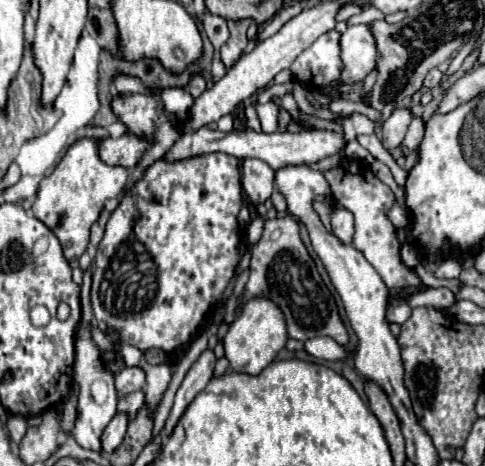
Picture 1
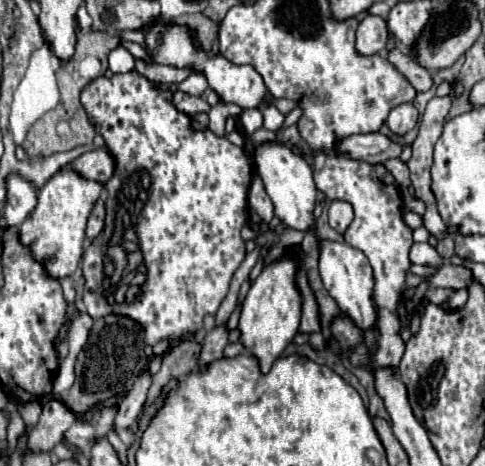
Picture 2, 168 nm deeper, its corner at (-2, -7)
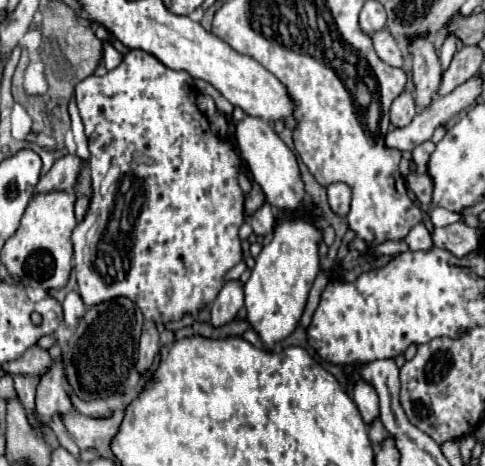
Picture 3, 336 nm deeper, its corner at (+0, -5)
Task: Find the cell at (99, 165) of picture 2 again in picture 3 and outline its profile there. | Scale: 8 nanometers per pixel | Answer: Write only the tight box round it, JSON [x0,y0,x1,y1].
[34,155,86,195]

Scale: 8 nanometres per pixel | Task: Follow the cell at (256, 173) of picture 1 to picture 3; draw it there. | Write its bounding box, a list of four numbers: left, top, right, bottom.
[248,203,274,237]

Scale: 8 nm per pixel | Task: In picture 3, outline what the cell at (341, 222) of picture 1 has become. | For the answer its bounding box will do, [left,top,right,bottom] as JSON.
[328,183,352,217]

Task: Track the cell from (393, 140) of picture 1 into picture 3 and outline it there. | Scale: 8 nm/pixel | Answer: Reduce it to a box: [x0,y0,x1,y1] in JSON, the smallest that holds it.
[390,91,416,127]

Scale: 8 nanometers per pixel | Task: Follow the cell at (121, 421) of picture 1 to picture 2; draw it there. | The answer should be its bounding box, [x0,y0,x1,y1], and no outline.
[114,371,150,433]

